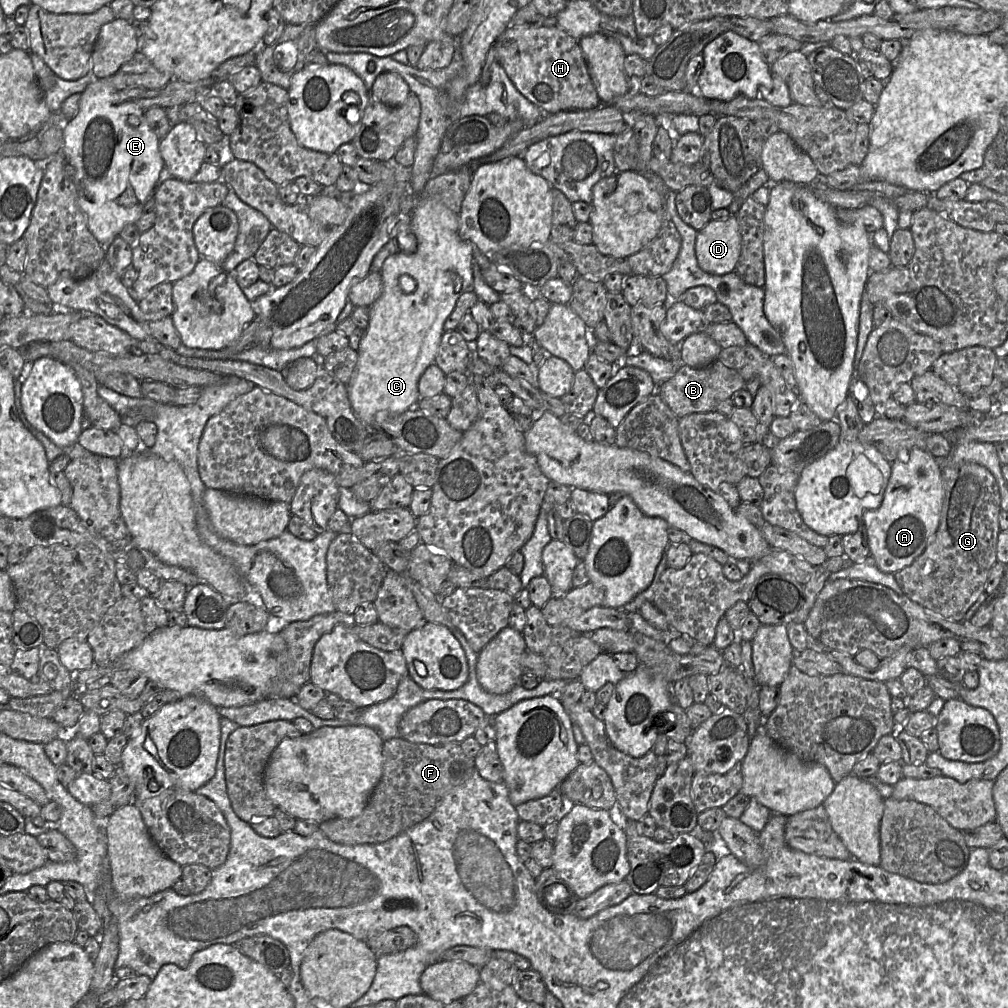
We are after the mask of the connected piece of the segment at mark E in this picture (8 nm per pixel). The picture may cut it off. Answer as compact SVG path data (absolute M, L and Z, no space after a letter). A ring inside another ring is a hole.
M94 79L88 84L85 90L80 95L79 110L74 118L64 123L63 133L63 147L62 152L66 159L66 162L70 163L75 168L74 185L77 192L79 207L85 216L87 226L91 234L97 240L97 242L104 248L108 248L112 241L119 236L119 233L124 226L128 224L135 224L140 218L144 204L146 203L149 195L154 188L159 187L161 183L158 182L161 171L164 169L164 161L159 153L159 139L154 134L153 130L149 126L144 109L140 108L134 101L120 101L118 92L107 82L100 79Z

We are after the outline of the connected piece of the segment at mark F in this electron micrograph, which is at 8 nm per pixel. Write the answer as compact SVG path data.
M401 737L383 742L383 773L363 812L352 819L335 818L318 825L327 838L342 845L375 844L385 842L413 825L423 821L440 800L454 787L462 784L474 770L474 759L463 752L460 743L413 743Z

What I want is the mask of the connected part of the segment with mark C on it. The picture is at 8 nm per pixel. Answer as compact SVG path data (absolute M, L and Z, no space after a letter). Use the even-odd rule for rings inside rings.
M424 199L412 211L410 230L416 238L416 250L413 253L399 251L385 260L380 271L382 294L370 306L370 322L347 385L349 400L357 418L370 429L378 429L378 425L392 415L417 406L420 400L418 382L427 367L434 363L444 333L443 325L458 298L474 290L473 245L460 236L459 214L438 200Z

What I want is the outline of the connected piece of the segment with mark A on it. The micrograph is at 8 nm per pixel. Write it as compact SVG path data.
M901 449L898 458L892 462L892 472L881 506L863 514L863 525L867 532L870 555L877 567L885 573L896 573L911 565L926 549L937 532L944 503L942 470L935 457L927 450Z

